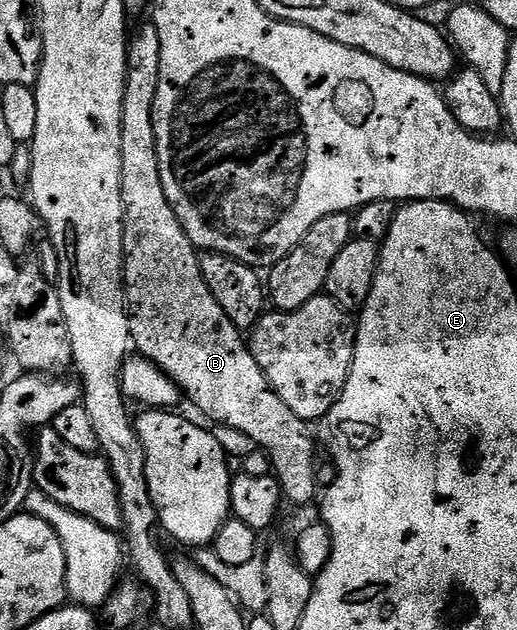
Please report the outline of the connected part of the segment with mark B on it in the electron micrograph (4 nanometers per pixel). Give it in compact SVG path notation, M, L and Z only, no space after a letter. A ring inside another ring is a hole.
M145 20L145 23L143 23L134 34L132 31L127 45L129 51L127 52L127 64L125 65L125 91L123 92L123 116L121 117L119 152L121 153L121 199L125 205L125 231L123 232L123 244L125 245L123 289L125 291L125 300L129 312L129 336L132 345L135 347L136 353L140 355L140 357L145 358L148 362L155 363L155 365L157 365L158 368L181 389L182 395L187 399L187 402L190 402L199 413L206 414L206 416L213 421L213 424L238 429L239 432L243 432L244 435L249 436L251 440L265 452L267 457L270 458L272 473L275 475L277 483L281 486L282 495L284 495L288 501L290 498L297 506L305 506L313 497L315 497L314 499L318 497L317 450L313 447L313 434L309 431L312 430L310 423L303 421L299 416L295 416L295 412L291 412L291 408L287 408L287 404L283 404L283 400L279 400L279 396L271 387L269 387L268 380L263 376L263 372L259 368L259 364L255 360L252 350L249 349L246 335L238 330L235 324L231 324L227 312L223 312L223 308L219 308L219 300L215 300L215 296L211 296L211 288L207 288L207 284L203 280L203 272L199 268L199 251L197 247L193 245L192 240L187 236L183 224L179 224L179 220L175 216L175 212L167 200L167 192L163 192L163 180L159 176L159 152L157 151L157 141L155 140L155 120L153 119L153 113L155 112L155 92L159 92L161 49L159 48L159 32L155 28L153 21Z

